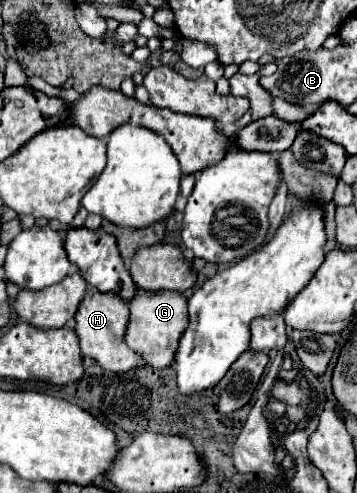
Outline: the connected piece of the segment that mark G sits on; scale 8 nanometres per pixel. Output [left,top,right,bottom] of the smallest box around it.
[125,290,187,368]

